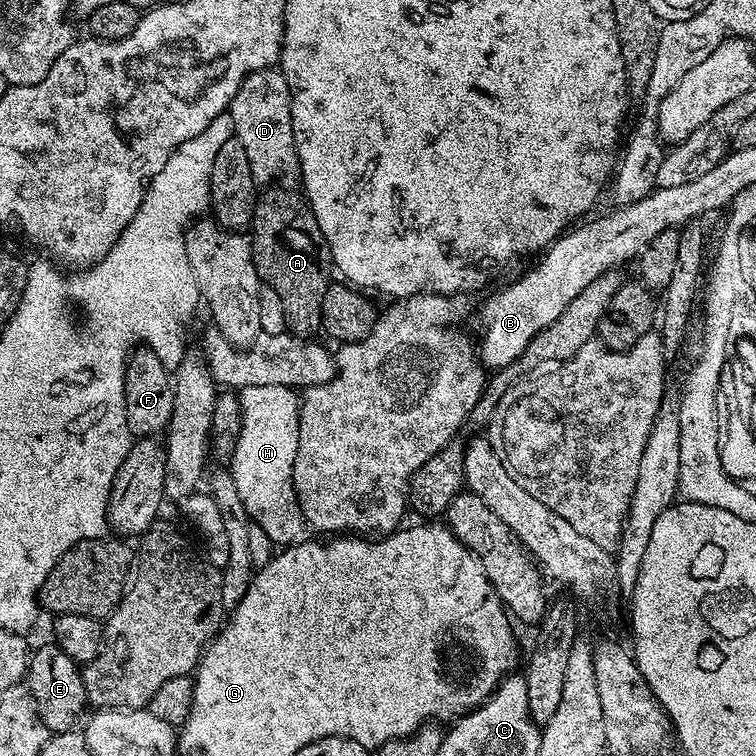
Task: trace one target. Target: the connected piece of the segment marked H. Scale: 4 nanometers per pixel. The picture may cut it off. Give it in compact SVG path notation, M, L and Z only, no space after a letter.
M255 384L239 389L240 433L232 451L230 471L238 496L242 500L251 523L257 524L270 536L276 546L301 544L306 539L306 521L294 499L292 475L298 454L298 430L300 429L301 397L286 386L266 386Z

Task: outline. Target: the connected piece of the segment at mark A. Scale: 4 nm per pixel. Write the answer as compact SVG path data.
M284 186L265 187L256 197L250 225L252 257L260 283L270 286L282 301L287 331L312 338L324 323L322 298L334 276L332 255L307 199L297 189L296 193L292 188L280 187Z

